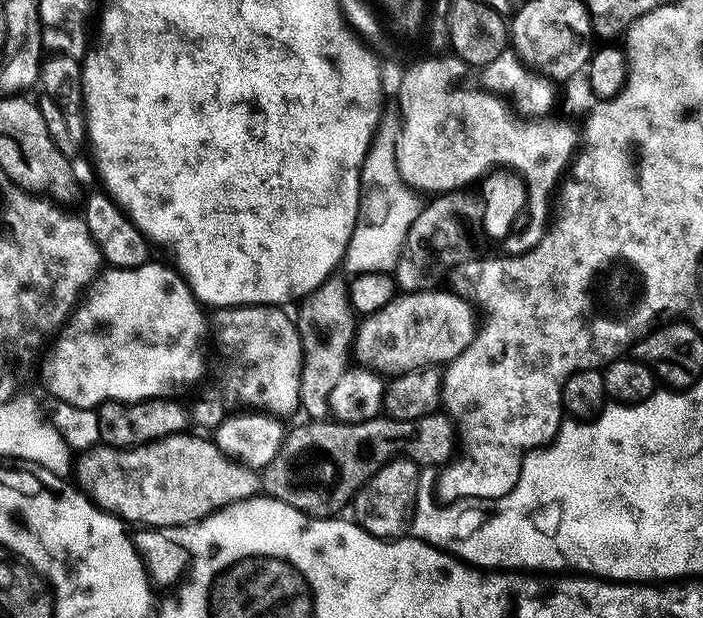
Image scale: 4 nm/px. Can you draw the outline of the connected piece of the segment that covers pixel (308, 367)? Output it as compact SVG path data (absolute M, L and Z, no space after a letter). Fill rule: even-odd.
M340 274L329 276L313 292L303 297L298 307L300 313L295 313L294 323L296 331L300 334L300 345L304 355L300 367L298 392L302 398L308 396L326 398L334 391L334 386L350 366L358 327L357 313L352 311L352 304L348 301L345 277Z

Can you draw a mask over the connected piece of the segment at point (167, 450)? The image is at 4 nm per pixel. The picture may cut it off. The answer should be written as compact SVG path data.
M181 434L178 436L167 436L161 440L155 440L149 444L140 444L137 448L110 448L107 446L97 446L90 451L83 453L76 464L76 476L79 487L87 496L92 499L93 504L103 512L109 512L111 516L119 516L121 520L132 526L143 526L145 528L180 528L183 524L195 524L197 520L205 520L207 516L217 512L220 508L225 508L228 504L233 504L239 500L248 500L257 495L262 488L262 476L257 469L248 468L236 460L231 460L222 449L211 439L203 440L200 436L193 434Z

